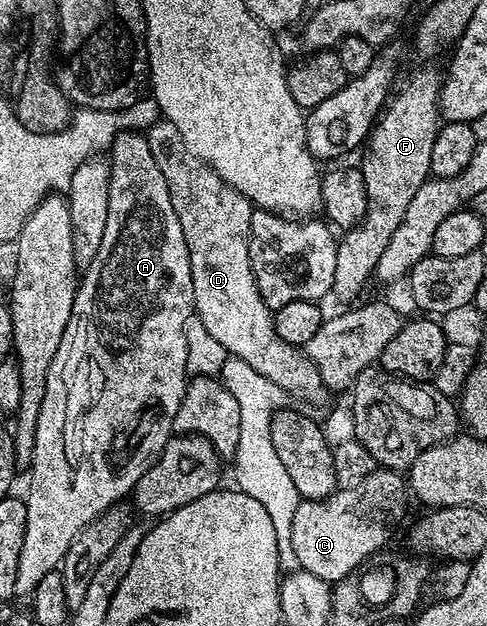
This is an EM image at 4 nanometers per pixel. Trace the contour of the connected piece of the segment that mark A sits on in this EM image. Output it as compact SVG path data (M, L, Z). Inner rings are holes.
M126 130L124 133L114 137L114 143L111 144L108 151L108 161L110 164L108 224L104 224L104 240L100 244L100 252L96 252L92 264L85 267L84 273L77 283L74 291L74 303L72 304L72 316L68 320L68 328L64 328L64 336L60 336L60 348L56 348L56 356L52 356L52 368L48 368L48 380L44 384L44 402L40 404L40 420L36 424L34 455L28 467L28 473L30 473L30 491L24 494L24 501L28 508L28 520L24 528L24 548L20 548L20 565L16 568L16 595L18 596L24 596L24 594L26 594L26 596L33 595L36 584L40 584L41 578L48 576L48 572L52 572L61 567L68 548L74 543L79 532L88 524L92 524L92 520L96 520L105 510L109 510L111 506L121 503L123 501L122 497L124 497L125 494L127 497L127 495L133 491L134 485L140 480L140 476L144 476L144 472L148 472L148 468L152 468L157 464L159 456L162 455L164 448L170 443L170 439L175 433L174 421L176 420L176 412L180 408L180 400L184 400L184 392L186 391L186 383L188 381L188 371L186 368L188 344L184 340L184 324L188 324L188 320L194 314L194 289L192 288L192 268L190 267L190 257L188 256L188 244L184 240L184 232L180 228L180 220L172 208L172 196L168 196L168 184L160 172L160 167L156 165L156 156L152 156L152 152L148 148L148 140L146 139L145 133L136 130Z

